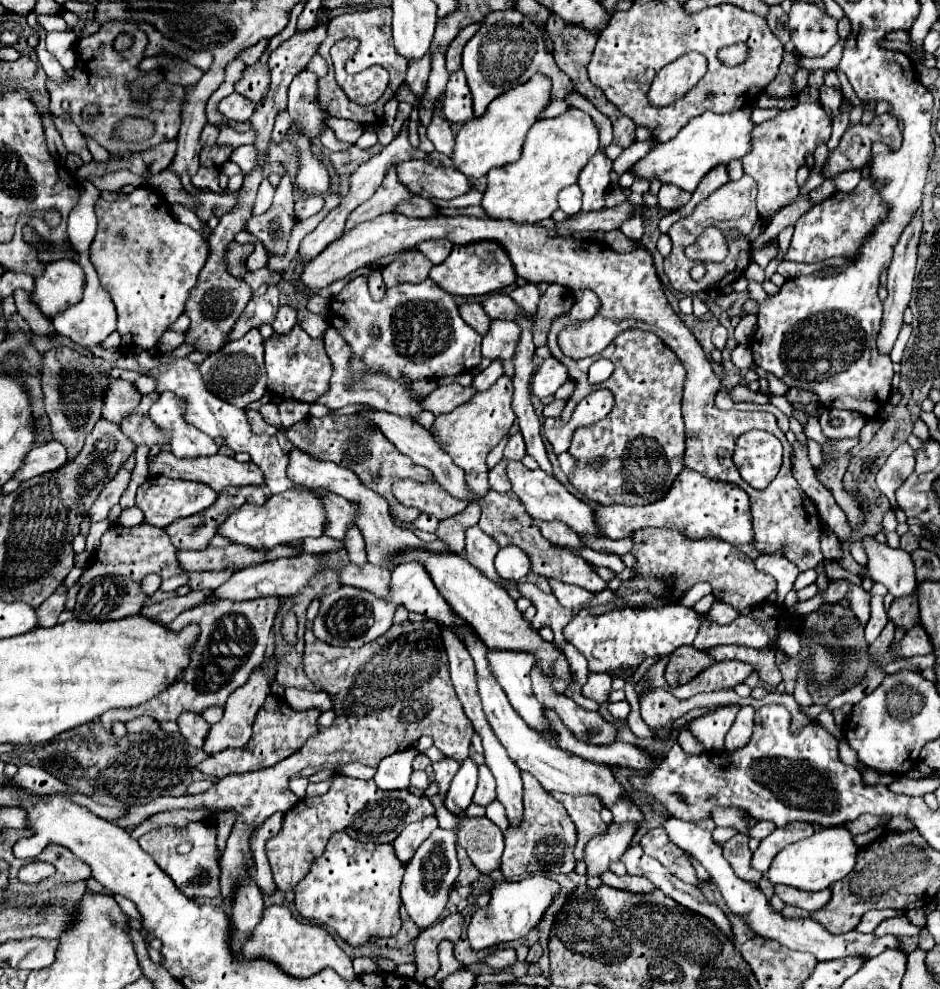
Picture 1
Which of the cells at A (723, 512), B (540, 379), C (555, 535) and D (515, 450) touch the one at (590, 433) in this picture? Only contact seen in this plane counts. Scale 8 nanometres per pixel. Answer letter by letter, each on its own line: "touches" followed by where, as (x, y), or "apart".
A: touches (646, 503)
B: touches (563, 365)
C: apart
D: apart

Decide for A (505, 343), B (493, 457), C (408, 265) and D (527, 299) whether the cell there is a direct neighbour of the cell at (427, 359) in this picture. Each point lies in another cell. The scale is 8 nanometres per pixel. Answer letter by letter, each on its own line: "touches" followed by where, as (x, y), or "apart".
A: touches (480, 347)
B: apart
C: touches (408, 282)
D: apart

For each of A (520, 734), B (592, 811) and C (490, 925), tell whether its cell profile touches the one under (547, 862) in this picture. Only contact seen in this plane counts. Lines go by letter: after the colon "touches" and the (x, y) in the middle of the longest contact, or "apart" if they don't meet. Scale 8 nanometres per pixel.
A: touches (535, 779)
B: touches (571, 819)
C: touches (538, 874)

